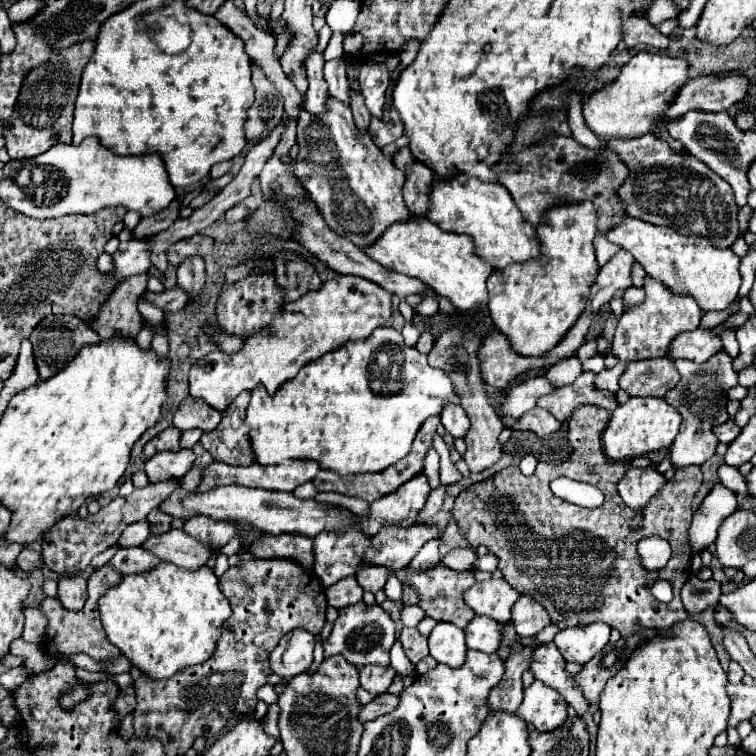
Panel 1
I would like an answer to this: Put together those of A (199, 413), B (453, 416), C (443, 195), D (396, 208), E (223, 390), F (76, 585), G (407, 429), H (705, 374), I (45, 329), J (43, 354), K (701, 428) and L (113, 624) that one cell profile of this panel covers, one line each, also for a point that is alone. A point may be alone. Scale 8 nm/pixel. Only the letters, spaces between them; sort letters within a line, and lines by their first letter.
A
B
C
D
E
F
G
H K
I J
L

